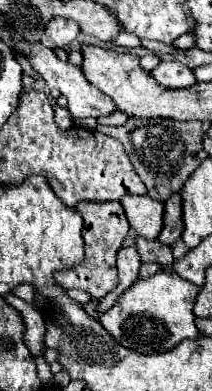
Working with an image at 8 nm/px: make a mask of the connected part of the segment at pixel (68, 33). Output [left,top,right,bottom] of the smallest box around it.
[45,18,79,48]

